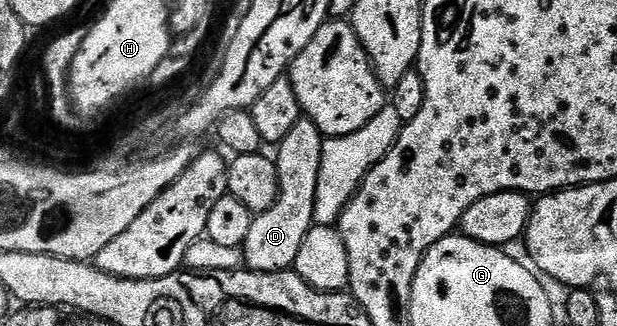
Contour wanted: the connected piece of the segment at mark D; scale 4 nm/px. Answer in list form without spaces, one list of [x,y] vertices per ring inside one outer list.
[[[307,117],[301,119],[298,124],[281,140],[273,157],[277,176],[279,177],[279,195],[273,204],[265,212],[254,215],[251,219],[249,236],[245,236],[243,245],[243,261],[246,269],[256,270],[262,274],[276,274],[278,270],[291,270],[297,260],[297,251],[301,249],[301,240],[311,231],[315,225],[315,201],[317,200],[317,172],[321,172],[321,148],[323,147],[324,136],[313,124],[313,120]]]

